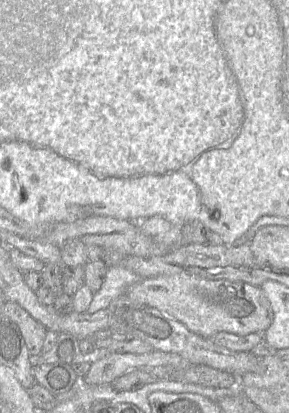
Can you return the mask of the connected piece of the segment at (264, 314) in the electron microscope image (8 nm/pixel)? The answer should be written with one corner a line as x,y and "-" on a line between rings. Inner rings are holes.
189,273
159,275
140,280
125,295
133,302
158,309
205,338
218,332
263,334
273,321
273,310
261,287
242,281
210,280

